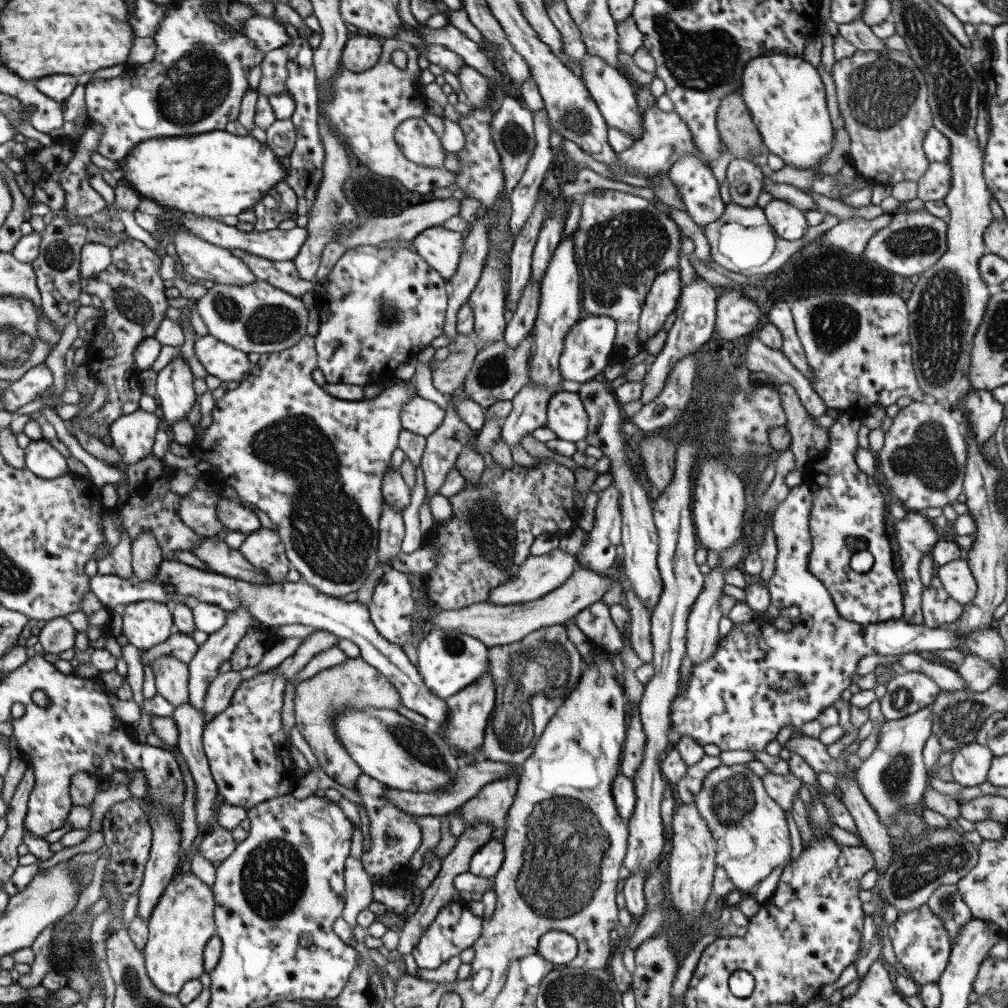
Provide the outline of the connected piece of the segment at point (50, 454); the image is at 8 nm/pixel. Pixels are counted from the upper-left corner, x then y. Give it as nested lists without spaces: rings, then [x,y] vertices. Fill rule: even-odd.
[[[43,437],[31,440],[23,452],[24,468],[39,478],[54,479],[68,471],[66,459]]]

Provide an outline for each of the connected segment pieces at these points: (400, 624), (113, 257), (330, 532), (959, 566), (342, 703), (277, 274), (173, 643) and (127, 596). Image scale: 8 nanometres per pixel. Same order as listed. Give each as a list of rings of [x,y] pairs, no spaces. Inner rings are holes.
[[[391,566],[383,570],[371,596],[371,604],[367,606],[370,622],[377,633],[393,645],[401,647],[411,636],[411,615],[413,613],[413,598],[409,575],[401,573]]]
[[[127,236],[124,241],[110,248],[110,261],[111,264],[93,278],[80,279],[80,287],[82,290],[90,296],[92,294],[97,296],[105,311],[105,317],[101,319],[101,322],[103,322],[102,330],[98,334],[92,333],[91,340],[87,345],[86,364],[88,372],[92,374],[95,382],[100,382],[105,385],[107,395],[100,408],[97,408],[97,410],[91,412],[90,415],[78,420],[80,431],[86,432],[98,440],[108,435],[109,425],[117,417],[129,414],[138,409],[138,400],[142,392],[137,379],[139,370],[136,369],[133,362],[134,350],[144,338],[152,337],[155,334],[159,323],[163,320],[164,313],[169,307],[167,298],[163,295],[163,291],[165,290],[163,280],[161,280],[159,273],[157,273],[160,265],[160,257],[147,249],[144,243]]]
[[[306,334],[291,348],[259,355],[259,360],[252,364],[249,370],[249,376],[240,381],[235,389],[225,391],[223,396],[214,402],[212,413],[210,414],[212,418],[207,428],[193,426],[195,439],[189,445],[188,454],[195,455],[199,460],[209,464],[210,472],[207,472],[203,478],[218,483],[220,486],[227,484],[227,486],[233,488],[241,500],[253,504],[257,510],[265,512],[267,518],[270,518],[271,522],[275,524],[275,531],[284,544],[287,561],[299,573],[301,576],[300,580],[323,595],[340,599],[350,592],[359,590],[367,576],[373,570],[376,570],[377,553],[379,551],[377,549],[378,520],[382,509],[381,479],[384,470],[389,465],[391,452],[398,446],[398,434],[402,429],[400,425],[402,404],[413,398],[416,393],[415,390],[412,390],[413,384],[409,380],[405,380],[384,388],[373,399],[339,400],[337,397],[331,396],[323,387],[318,386],[311,379],[310,371],[313,369],[317,369],[314,337],[309,337]]]
[[[962,557],[938,568],[936,578],[947,595],[958,604],[967,604],[976,594],[976,583]]]
[[[360,656],[347,657],[343,663],[322,669],[313,677],[304,679],[296,685],[295,696],[293,696],[294,726],[308,744],[321,770],[337,784],[353,789],[356,778],[362,772],[336,738],[332,725],[334,716],[343,713],[345,708],[355,708],[355,710],[379,708],[397,711],[399,707],[401,707],[401,698],[387,678],[379,674],[375,667]]]
[[[229,248],[228,251],[240,258],[253,273],[256,279],[261,279],[294,296],[300,298],[305,294],[314,290],[315,280],[303,280],[297,272],[293,261],[270,261],[263,257],[258,257],[236,248]]]
[[[174,631],[163,644],[157,644],[157,646],[147,649],[144,657],[142,656],[142,651],[144,650],[141,650],[140,663],[142,664],[144,660],[150,666],[157,657],[172,656],[187,664],[197,649],[198,646],[195,645],[191,636],[185,636],[185,634]]]
[[[95,575],[89,579],[89,591],[105,608],[118,609],[127,604],[151,600],[163,604],[171,601],[174,606],[183,604],[191,610],[199,603],[195,597],[183,597],[175,592],[169,595],[160,585],[139,582],[135,576],[119,578],[113,575]]]

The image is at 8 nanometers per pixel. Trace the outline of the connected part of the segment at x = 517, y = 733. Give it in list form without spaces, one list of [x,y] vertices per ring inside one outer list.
[[[561,625],[542,627],[518,642],[488,648],[495,706],[489,715],[480,756],[491,762],[520,765],[532,752],[537,737],[580,676],[582,659]]]

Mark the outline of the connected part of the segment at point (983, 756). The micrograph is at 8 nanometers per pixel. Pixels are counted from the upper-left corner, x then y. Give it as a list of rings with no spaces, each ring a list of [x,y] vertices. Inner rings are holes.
[[[976,742],[964,744],[952,751],[950,773],[954,781],[961,786],[977,786],[986,781],[993,757],[986,746],[981,746]]]

